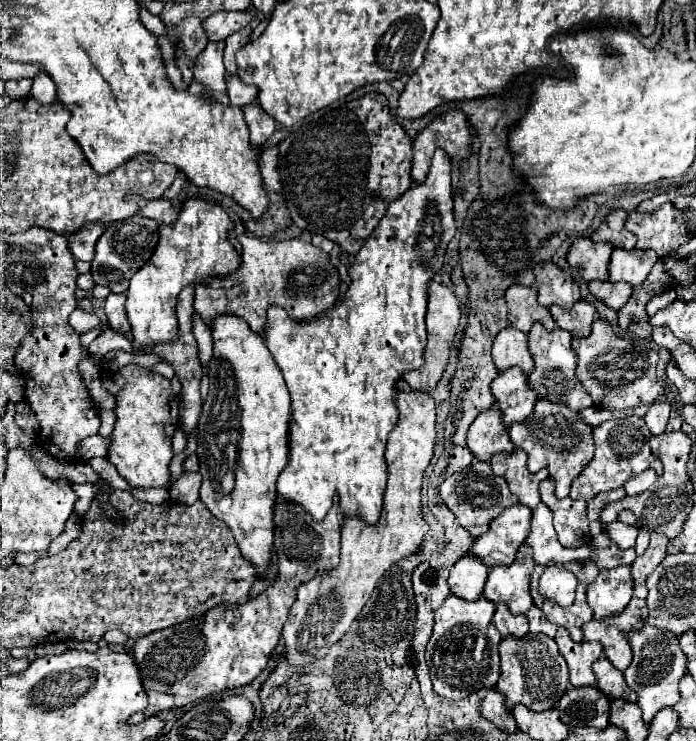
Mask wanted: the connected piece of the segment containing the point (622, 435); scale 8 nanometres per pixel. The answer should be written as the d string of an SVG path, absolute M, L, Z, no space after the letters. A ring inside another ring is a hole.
M629 416L629 418L621 418L621 420L607 420L599 428L593 430L593 438L595 438L595 456L589 462L589 466L573 482L571 494L569 494L571 498L591 500L599 492L607 492L607 490L623 486L633 474L643 472L647 468L659 470L657 474L661 474L663 464L661 464L661 460L657 460L651 454L651 448L649 448L651 432L643 418Z

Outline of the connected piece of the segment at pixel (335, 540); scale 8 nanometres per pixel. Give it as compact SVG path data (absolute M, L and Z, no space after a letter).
M277 496L275 550L279 556L279 576L273 586L259 598L247 600L243 605L221 604L219 608L209 610L203 618L197 618L197 622L183 622L139 638L133 644L131 654L141 670L149 706L129 722L137 724L167 708L181 708L253 682L267 666L269 656L281 638L281 628L297 598L297 588L317 574L329 574L339 564L339 538L341 516L337 502L323 522L313 522L301 506L291 506Z

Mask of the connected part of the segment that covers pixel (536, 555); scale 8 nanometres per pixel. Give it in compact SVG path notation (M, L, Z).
M543 502L533 510L531 532L525 542L533 548L533 560L537 564L549 564L549 562L563 564L571 560L587 560L591 556L591 544L579 548L565 548L557 542L551 510L547 510Z

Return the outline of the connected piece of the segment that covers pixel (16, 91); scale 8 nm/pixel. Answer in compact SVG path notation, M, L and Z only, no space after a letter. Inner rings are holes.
M23 78L23 80L9 80L7 84L7 94L13 98L13 100L19 100L19 98L25 98L31 90L31 80L29 78Z

